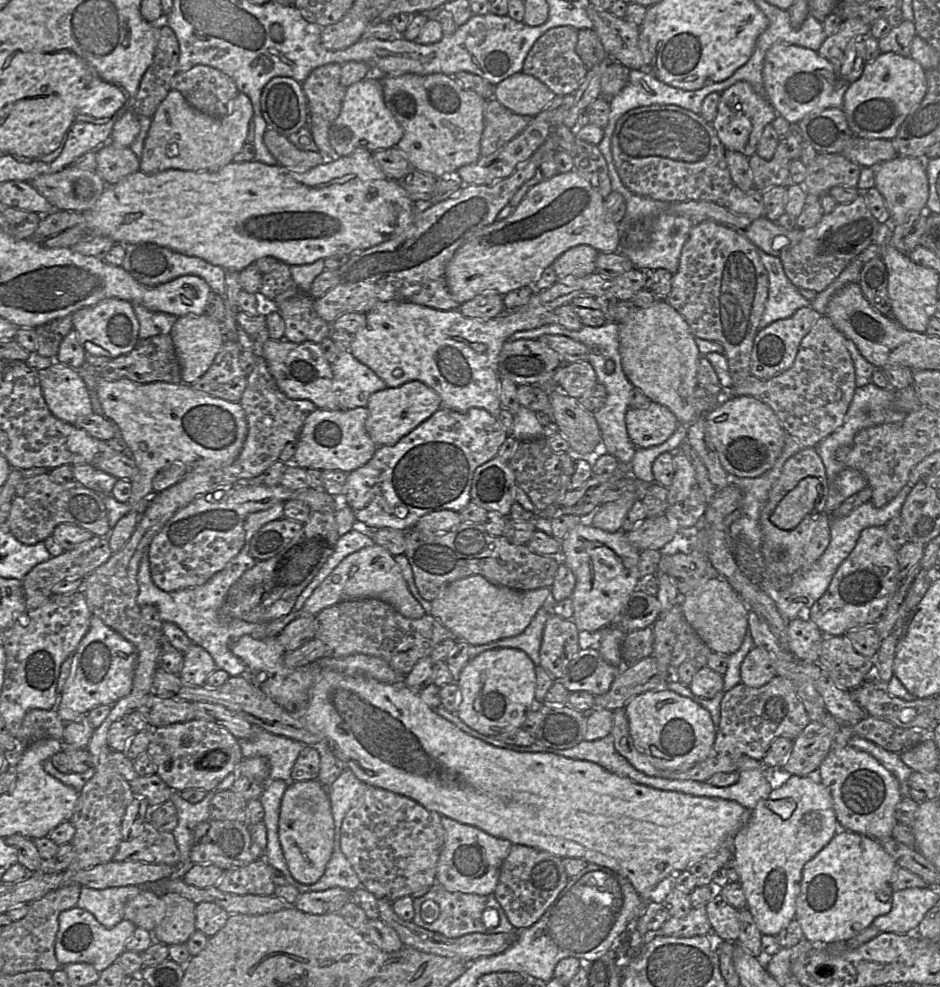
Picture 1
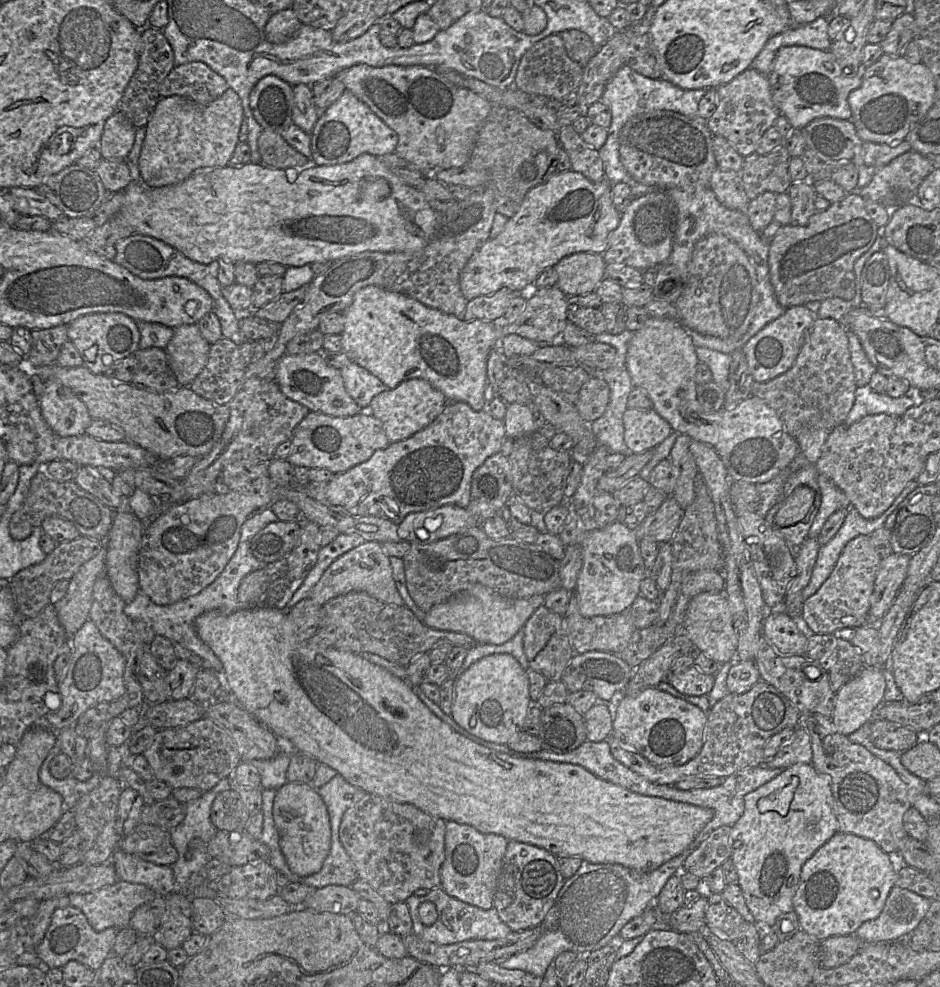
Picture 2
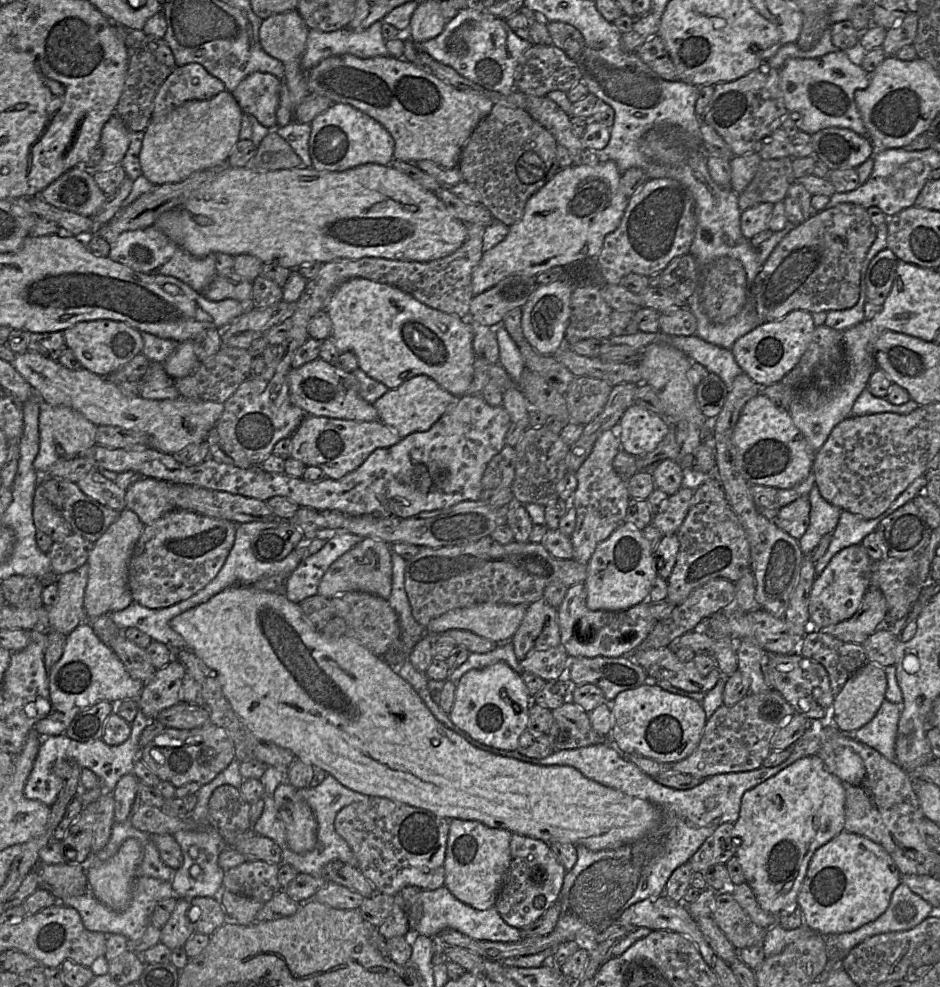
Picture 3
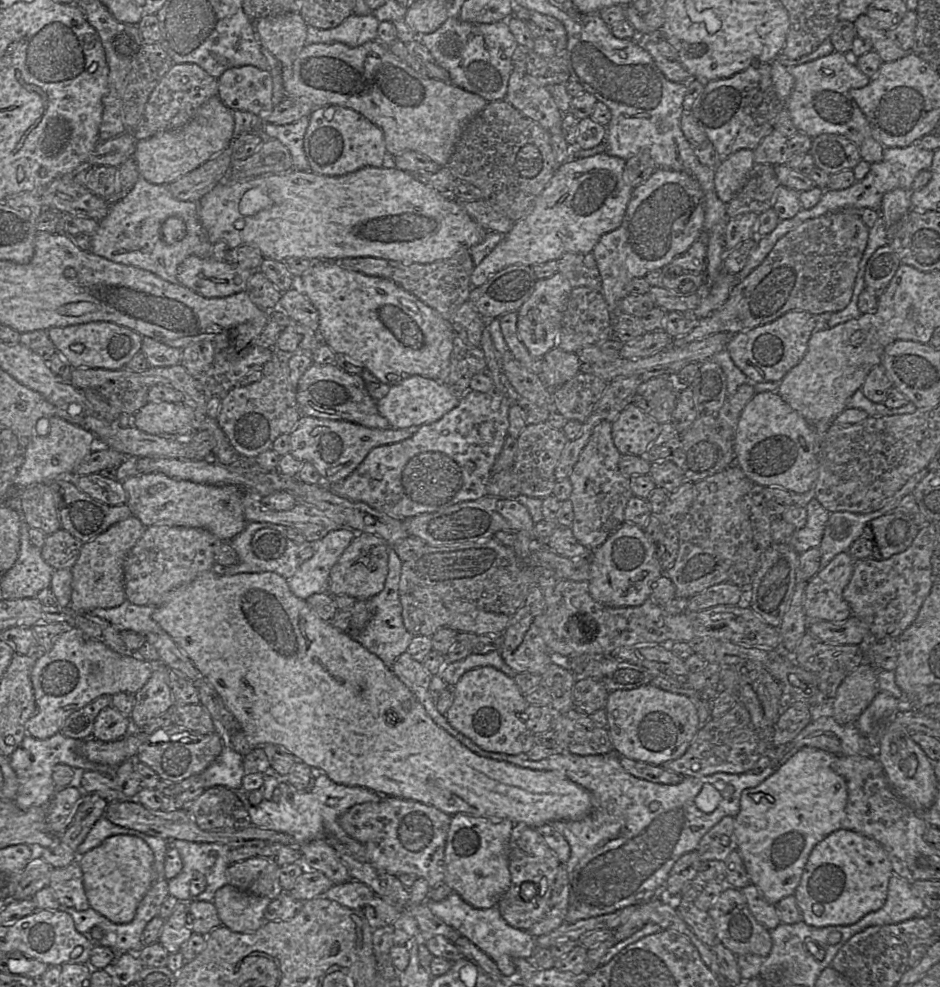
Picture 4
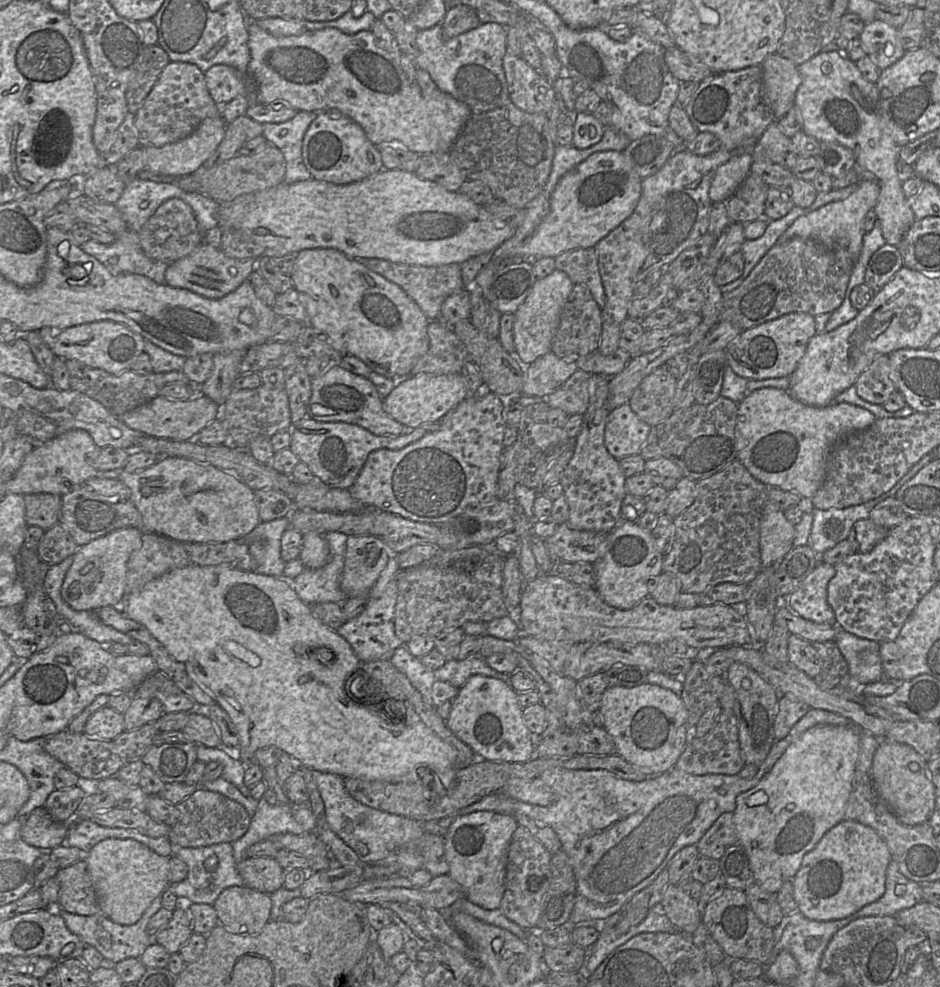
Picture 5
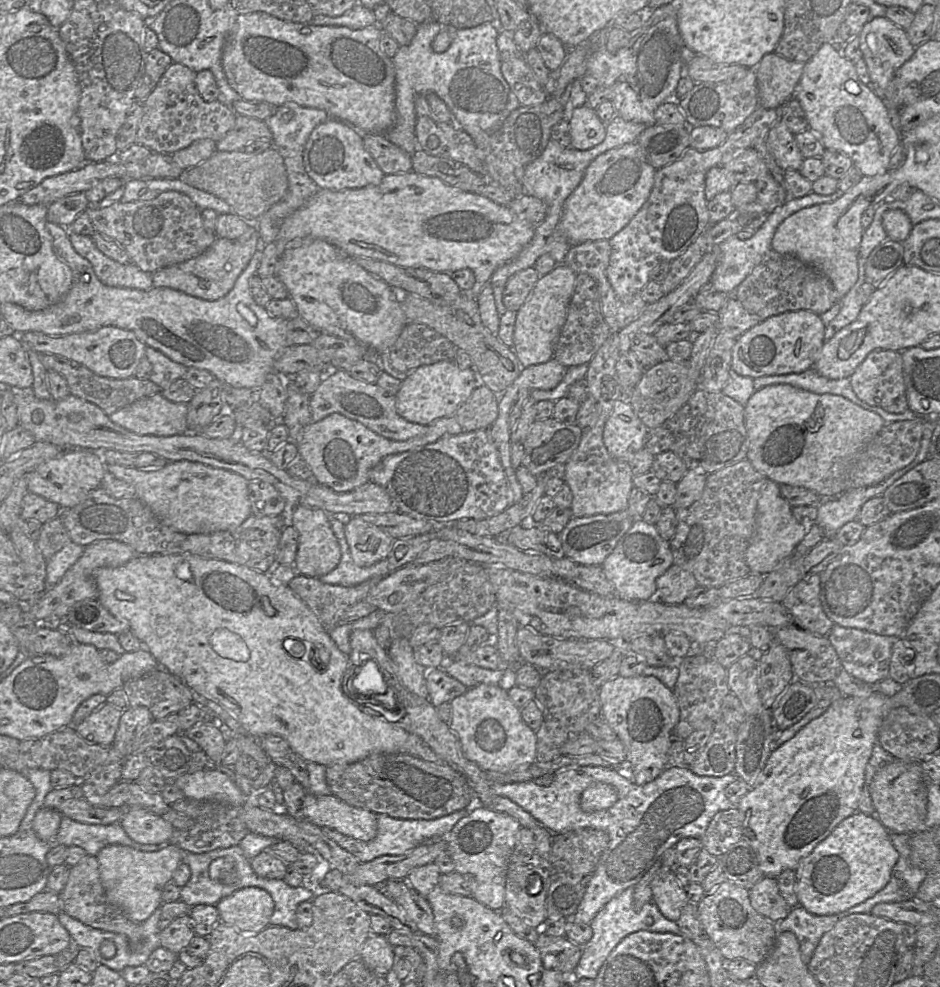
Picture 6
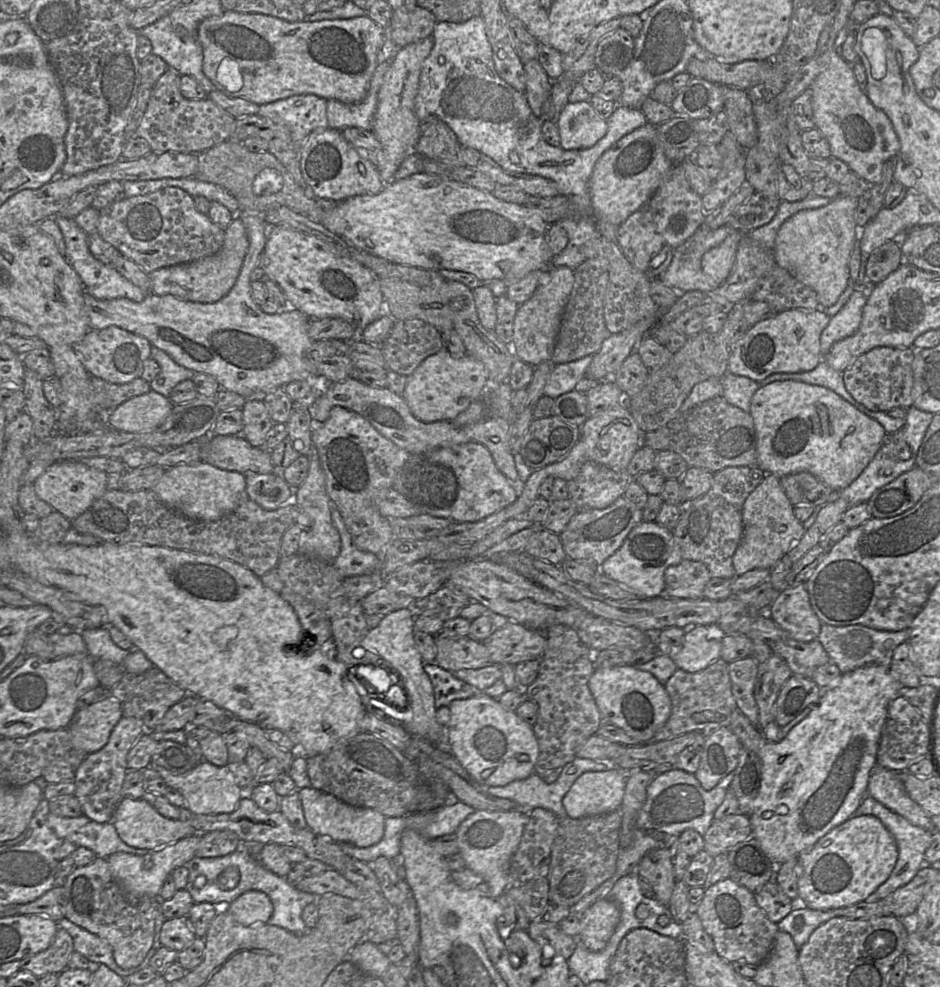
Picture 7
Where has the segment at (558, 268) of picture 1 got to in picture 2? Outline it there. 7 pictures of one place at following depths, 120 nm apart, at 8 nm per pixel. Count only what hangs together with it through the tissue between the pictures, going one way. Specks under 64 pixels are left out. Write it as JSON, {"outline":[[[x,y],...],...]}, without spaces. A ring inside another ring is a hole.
{"outline":[[[578,252],[562,258],[555,266],[557,286],[567,296],[585,295],[595,291],[606,276],[602,254]]]}

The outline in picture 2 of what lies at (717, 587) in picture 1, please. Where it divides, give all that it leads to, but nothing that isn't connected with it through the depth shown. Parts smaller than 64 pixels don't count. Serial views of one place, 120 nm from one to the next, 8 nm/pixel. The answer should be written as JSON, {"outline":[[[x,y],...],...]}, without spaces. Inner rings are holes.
{"outline":[[[702,592],[693,597],[686,611],[683,633],[694,644],[696,653],[703,652],[707,657],[720,664],[729,661],[739,662],[736,659],[737,636],[725,592]]]}

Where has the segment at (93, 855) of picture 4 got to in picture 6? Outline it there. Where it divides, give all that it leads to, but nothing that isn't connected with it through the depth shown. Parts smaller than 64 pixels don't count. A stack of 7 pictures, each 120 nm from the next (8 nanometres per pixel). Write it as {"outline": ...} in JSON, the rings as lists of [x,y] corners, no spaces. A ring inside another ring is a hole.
{"outline":[[[167,843],[155,852],[140,851],[124,845],[108,845],[96,855],[100,879],[108,902],[134,922],[143,922],[162,905],[165,886],[183,862],[184,850]]]}

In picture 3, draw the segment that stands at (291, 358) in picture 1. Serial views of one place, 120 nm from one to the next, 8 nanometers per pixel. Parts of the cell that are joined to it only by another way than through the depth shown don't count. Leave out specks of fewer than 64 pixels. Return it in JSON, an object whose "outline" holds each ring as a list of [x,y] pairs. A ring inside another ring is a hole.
{"outline":[[[320,357],[299,368],[291,368],[288,383],[292,402],[302,408],[307,415],[355,421],[379,419],[374,405],[360,396],[359,383],[353,373],[337,368]]]}

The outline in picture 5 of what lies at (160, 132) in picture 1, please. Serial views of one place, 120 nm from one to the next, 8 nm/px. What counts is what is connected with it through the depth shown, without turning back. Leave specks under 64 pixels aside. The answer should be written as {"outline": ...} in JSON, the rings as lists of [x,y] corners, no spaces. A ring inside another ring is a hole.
{"outline":[[[222,117],[206,118],[188,137],[162,147],[143,147],[145,169],[165,176],[182,177],[195,172],[215,152],[225,136],[227,124]]]}

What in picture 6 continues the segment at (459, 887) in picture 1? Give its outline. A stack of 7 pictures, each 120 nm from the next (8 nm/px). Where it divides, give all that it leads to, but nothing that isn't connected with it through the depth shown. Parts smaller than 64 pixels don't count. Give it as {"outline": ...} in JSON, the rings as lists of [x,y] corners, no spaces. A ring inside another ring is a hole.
{"outline":[[[476,806],[446,835],[448,853],[454,860],[455,871],[472,880],[473,898],[494,911],[500,911],[505,905],[508,863],[520,829],[520,823],[511,816]]]}

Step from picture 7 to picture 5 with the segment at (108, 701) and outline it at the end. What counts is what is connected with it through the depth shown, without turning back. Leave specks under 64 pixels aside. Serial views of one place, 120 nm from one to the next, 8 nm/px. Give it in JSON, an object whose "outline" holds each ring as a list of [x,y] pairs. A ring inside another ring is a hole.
{"outline":[[[107,705],[89,718],[83,732],[93,739],[112,740],[125,731],[124,714]]]}

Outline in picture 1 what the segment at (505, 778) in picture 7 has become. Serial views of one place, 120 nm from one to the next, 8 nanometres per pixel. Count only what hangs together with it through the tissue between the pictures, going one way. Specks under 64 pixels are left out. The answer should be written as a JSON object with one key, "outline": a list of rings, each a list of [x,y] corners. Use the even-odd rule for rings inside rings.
{"outline":[[[510,647],[495,648],[481,652],[462,668],[457,679],[459,699],[456,715],[470,728],[490,737],[520,728],[527,714],[535,708],[535,665],[522,650]]]}

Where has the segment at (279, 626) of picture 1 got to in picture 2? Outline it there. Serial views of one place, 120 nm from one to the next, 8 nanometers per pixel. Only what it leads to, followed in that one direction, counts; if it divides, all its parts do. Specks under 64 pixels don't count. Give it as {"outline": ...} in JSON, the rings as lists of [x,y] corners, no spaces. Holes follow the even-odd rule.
{"outline":[[[265,508],[250,516],[242,525],[238,547],[225,569],[214,582],[204,588],[200,593],[171,605],[157,605],[146,594],[140,591],[135,599],[125,606],[124,613],[133,622],[144,621],[148,623],[156,635],[163,636],[171,642],[179,643],[194,652],[205,661],[208,670],[213,670],[216,673],[220,673],[222,676],[222,662],[212,649],[197,635],[194,628],[194,621],[198,616],[208,611],[216,610],[224,614],[231,614],[240,610],[238,589],[242,580],[251,572],[263,569],[267,566],[267,563],[257,559],[253,555],[251,551],[252,539],[266,525],[276,521],[278,521],[278,517],[271,508]]]}

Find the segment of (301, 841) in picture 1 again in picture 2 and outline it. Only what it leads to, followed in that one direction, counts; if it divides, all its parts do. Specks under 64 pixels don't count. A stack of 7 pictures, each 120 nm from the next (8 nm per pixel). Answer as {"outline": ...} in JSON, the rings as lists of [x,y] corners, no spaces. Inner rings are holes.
{"outline":[[[287,781],[276,791],[273,818],[282,852],[291,870],[301,877],[319,872],[331,847],[331,824],[327,807],[318,791],[311,784]]]}

